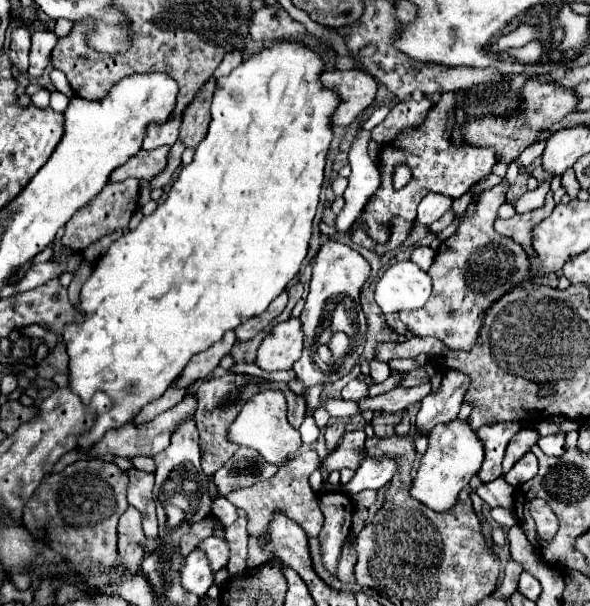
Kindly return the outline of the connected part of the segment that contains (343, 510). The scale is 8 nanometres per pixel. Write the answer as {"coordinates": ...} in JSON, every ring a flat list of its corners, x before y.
{"coordinates":[[342,491,320,493,318,503,320,503,320,509,322,509,324,517,326,517,324,527,322,527,320,535,318,535,320,551,322,551,322,557,324,557,326,569,330,573,336,573,340,547,342,547,342,543,346,541,346,537,350,533,354,503]]}

